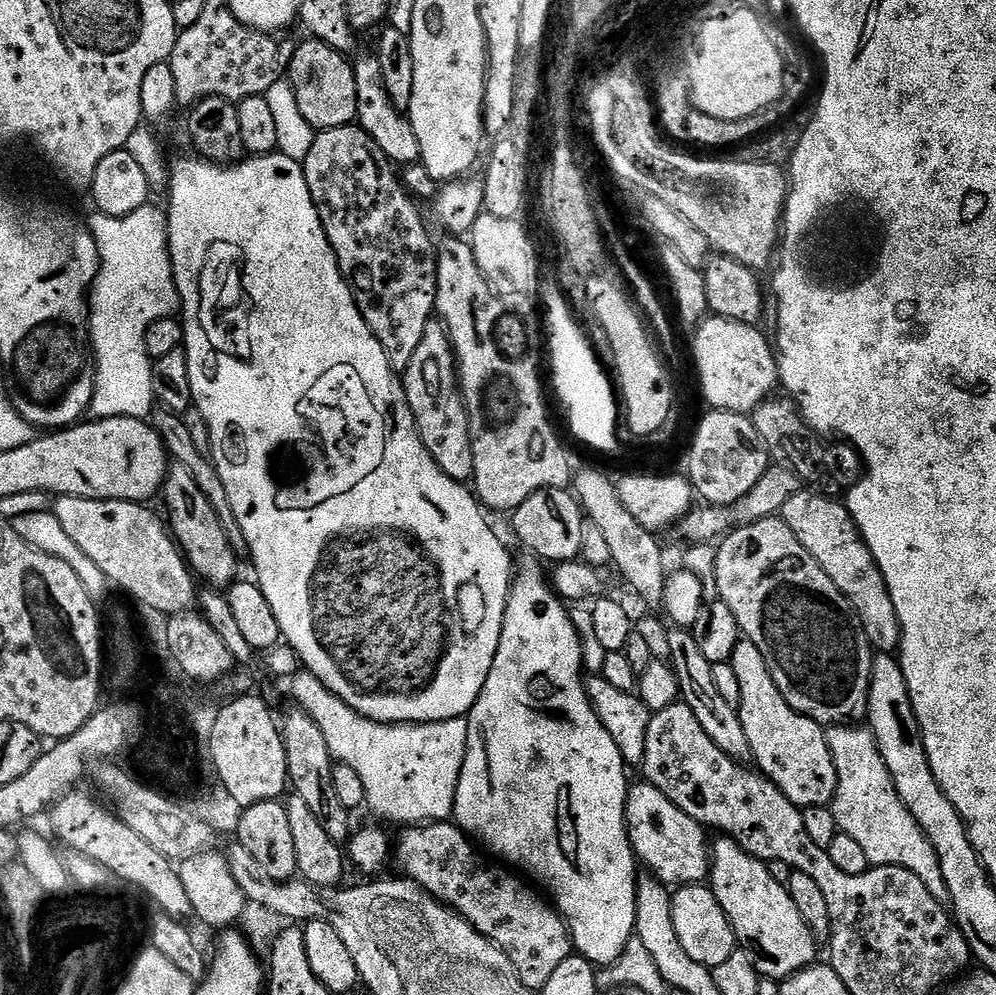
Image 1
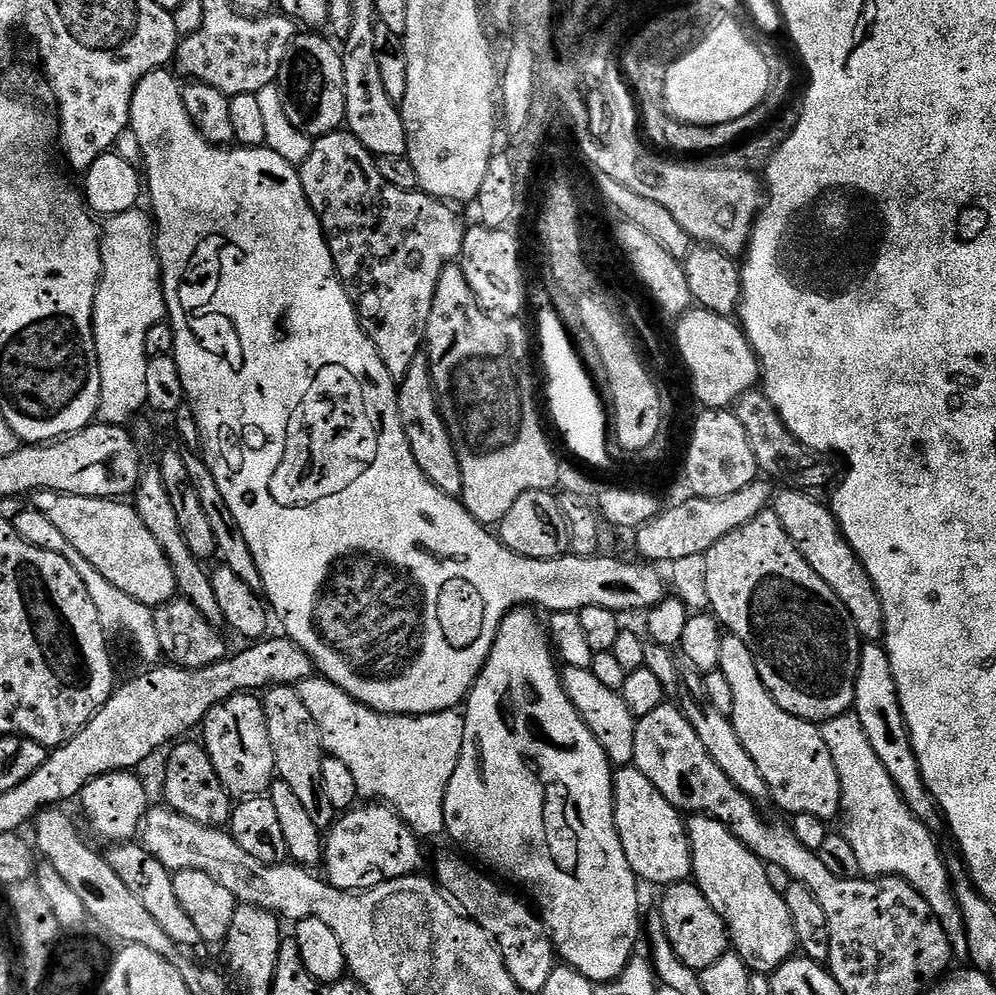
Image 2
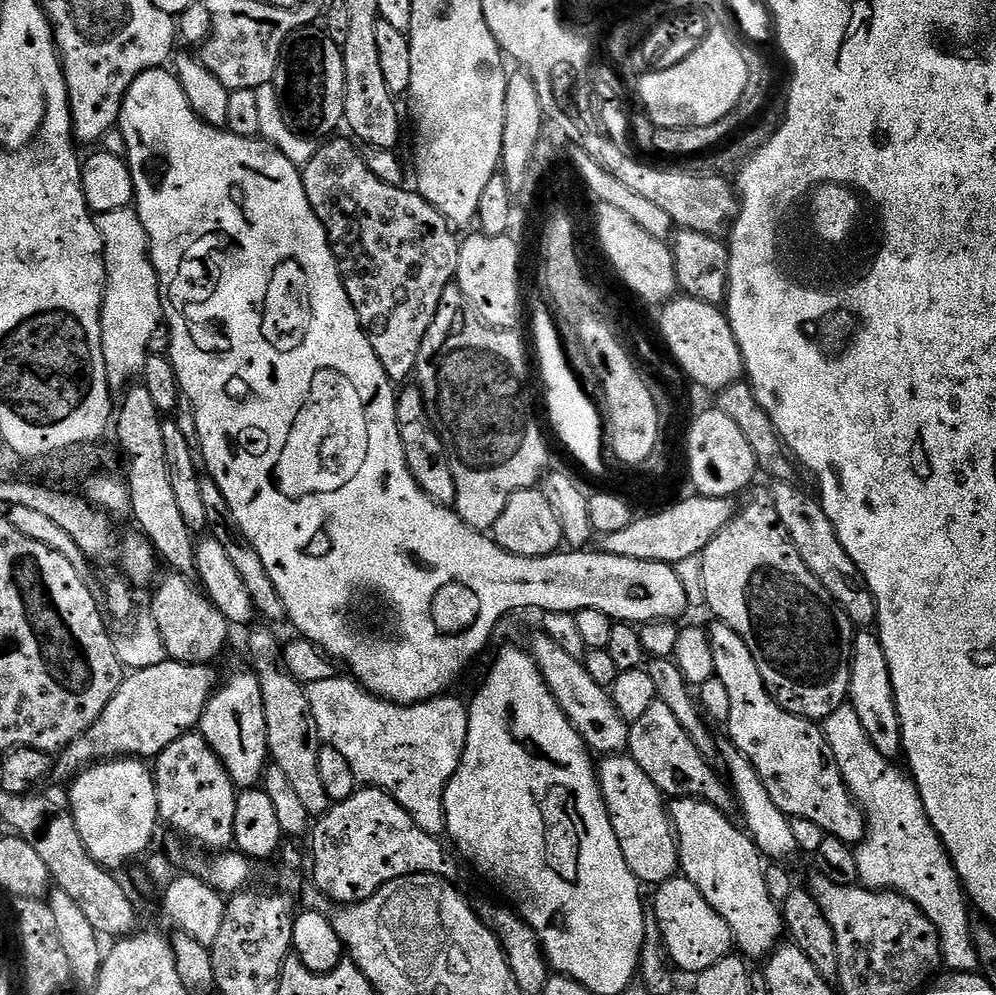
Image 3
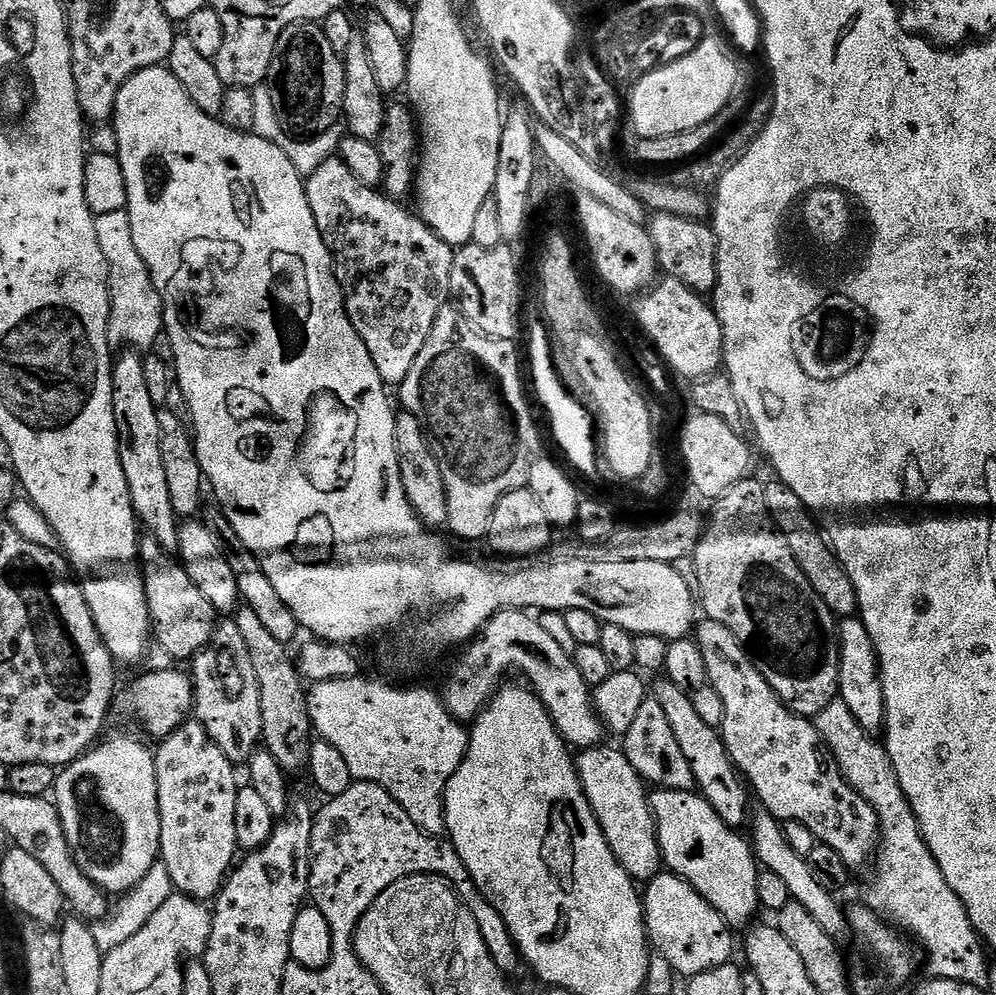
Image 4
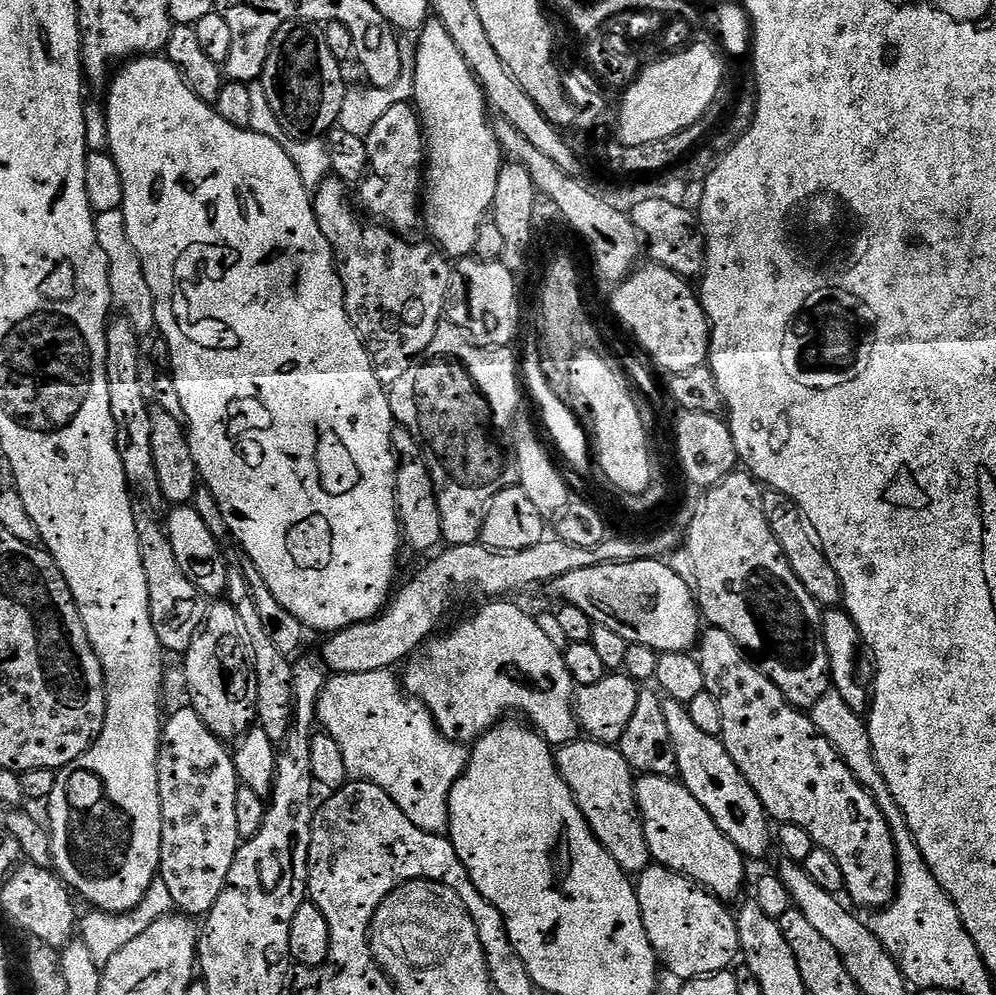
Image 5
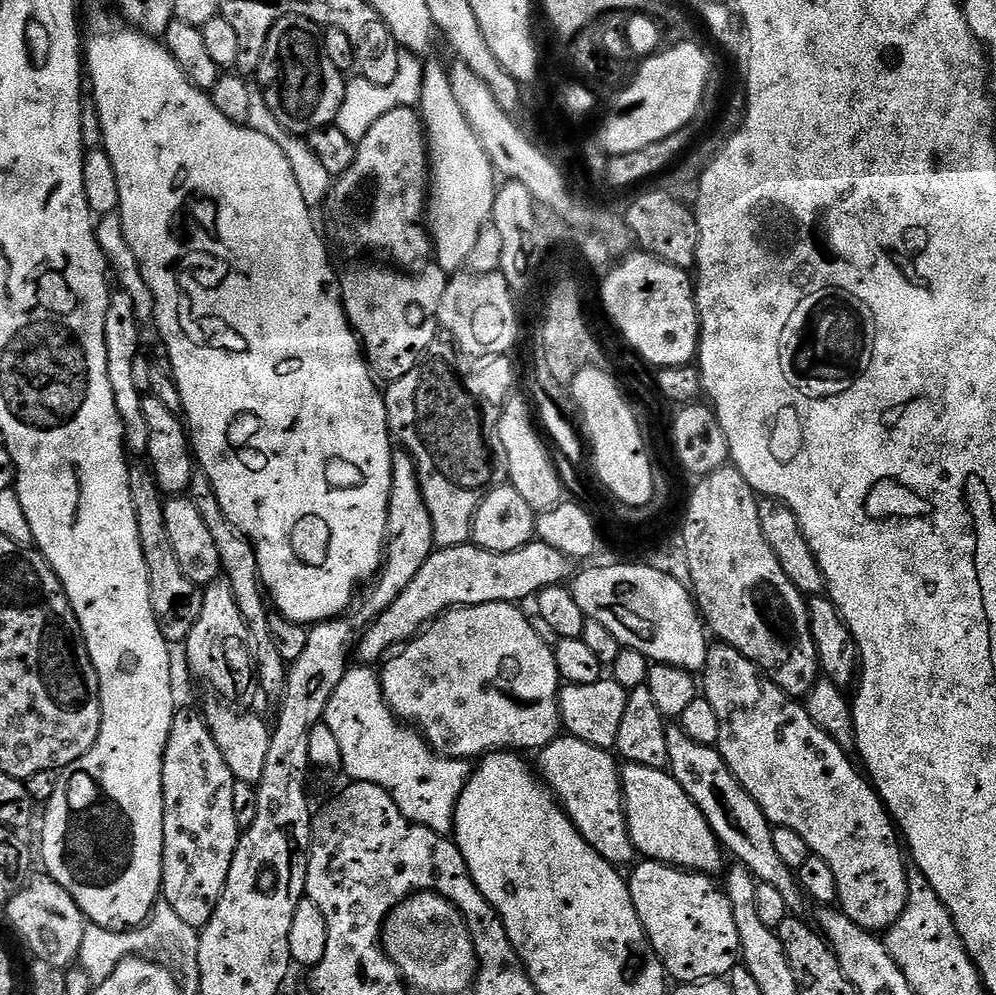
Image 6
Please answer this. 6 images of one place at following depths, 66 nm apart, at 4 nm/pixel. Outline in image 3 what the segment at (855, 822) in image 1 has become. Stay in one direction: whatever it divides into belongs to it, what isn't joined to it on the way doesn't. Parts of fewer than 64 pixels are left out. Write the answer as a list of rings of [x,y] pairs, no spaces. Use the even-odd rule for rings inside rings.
[[[845,702],[842,706],[838,706],[838,710],[834,710],[834,714],[830,714],[822,722],[822,727],[828,751],[832,753],[832,762],[838,766],[849,794],[864,813],[864,839],[854,848],[860,884],[866,888],[899,892],[901,896],[913,900],[922,910],[922,914],[926,914],[926,918],[934,922],[938,930],[943,963],[949,964],[947,967],[953,972],[976,972],[980,968],[980,959],[976,953],[974,924],[968,921],[970,904],[952,859],[948,857],[948,851],[940,841],[940,835],[934,830],[922,806],[922,798],[916,791],[915,783],[909,779],[903,767],[895,768],[897,765],[885,758],[878,750],[878,746],[874,746],[874,742],[870,742],[870,734],[866,734],[851,703]]]

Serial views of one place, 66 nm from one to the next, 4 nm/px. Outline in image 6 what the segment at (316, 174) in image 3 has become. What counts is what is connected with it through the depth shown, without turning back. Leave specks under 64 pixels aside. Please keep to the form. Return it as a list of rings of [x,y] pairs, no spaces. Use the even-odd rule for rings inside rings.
[[[435,262],[412,271],[387,267],[368,264],[354,269],[348,277],[343,277],[342,295],[344,313],[362,345],[369,369],[381,381],[391,382],[406,378],[437,343],[438,306],[442,306],[442,294],[446,294],[450,276]]]

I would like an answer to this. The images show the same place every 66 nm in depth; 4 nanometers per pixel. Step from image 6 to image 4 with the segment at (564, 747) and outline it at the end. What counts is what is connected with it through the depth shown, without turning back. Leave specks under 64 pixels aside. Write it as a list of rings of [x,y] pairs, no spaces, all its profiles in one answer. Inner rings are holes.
[[[608,747],[583,749],[575,757],[576,773],[580,776],[586,798],[606,834],[606,842],[614,858],[618,858],[622,870],[626,870],[633,881],[647,882],[662,871],[662,855],[656,820],[652,817],[650,792],[645,780],[637,774],[634,766],[630,766],[623,750]]]

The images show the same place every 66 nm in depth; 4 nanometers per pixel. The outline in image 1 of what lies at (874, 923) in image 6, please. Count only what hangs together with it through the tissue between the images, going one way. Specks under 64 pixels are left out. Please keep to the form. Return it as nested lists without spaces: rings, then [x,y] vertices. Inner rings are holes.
[[[741,638],[734,646],[730,663],[742,689],[738,711],[755,767],[801,810],[831,805],[836,797],[836,771],[825,729],[810,717],[795,712],[782,698],[766,666],[766,658],[762,658],[762,650],[754,642]]]

